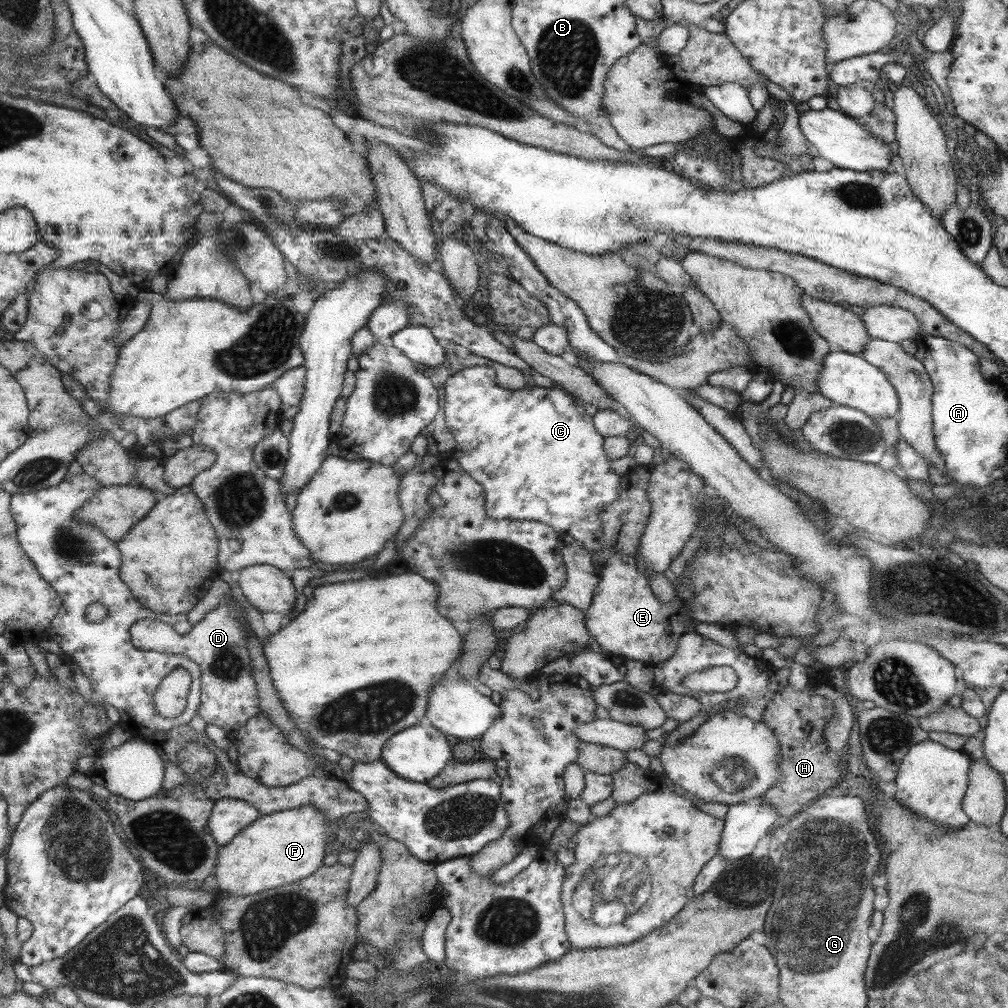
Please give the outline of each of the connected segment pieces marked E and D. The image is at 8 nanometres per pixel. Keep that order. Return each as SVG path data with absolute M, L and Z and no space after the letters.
M614 554L606 560L599 573L599 581L596 585L593 594L593 605L585 612L585 625L587 626L593 645L616 654L616 656L630 658L631 660L641 660L646 664L655 665L657 662L664 662L670 657L674 656L674 653L678 650L678 641L680 636L690 631L690 629L696 630L697 621L693 616L693 597L694 597L694 584L692 584L692 570L690 565L694 561L694 557L686 562L684 567L685 582L679 583L676 580L674 588L676 590L676 599L674 603L668 605L662 605L655 597L653 589L649 586L649 580L641 574L637 568L637 563L632 556L622 556L622 554Z
M237 600L224 602L204 614L204 620L193 624L186 634L178 634L170 624L159 618L145 618L130 626L131 641L140 650L184 654L201 667L200 714L207 724L216 724L233 734L252 717L261 712L261 698L257 680L253 676L253 663L248 647L246 612Z

